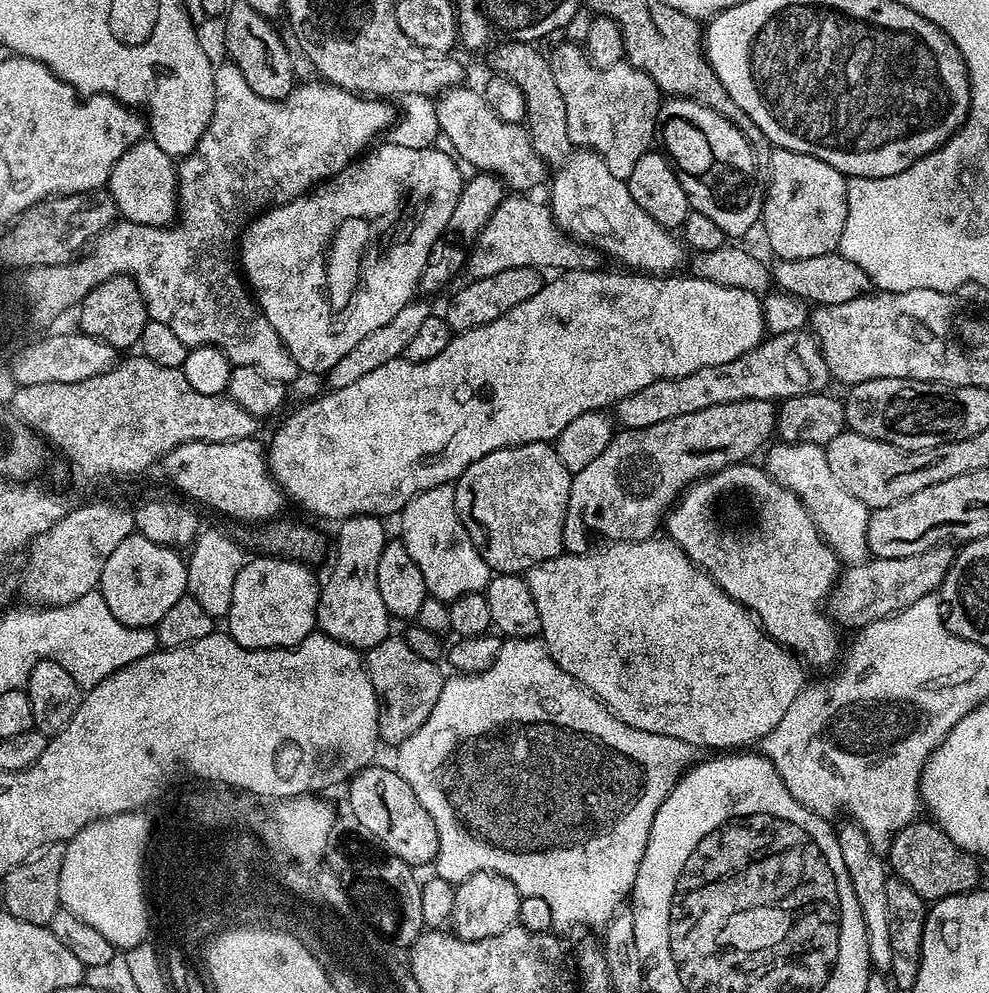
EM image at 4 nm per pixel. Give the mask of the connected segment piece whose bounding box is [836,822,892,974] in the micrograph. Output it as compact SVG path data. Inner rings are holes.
M844 822L836 828L838 846L842 850L842 862L846 862L846 874L850 874L850 886L854 886L854 898L862 910L863 922L867 928L867 946L873 969L880 974L891 973L892 953L888 928L889 905L886 902L886 886L890 879L886 860L881 853L870 846L870 838L855 822Z

